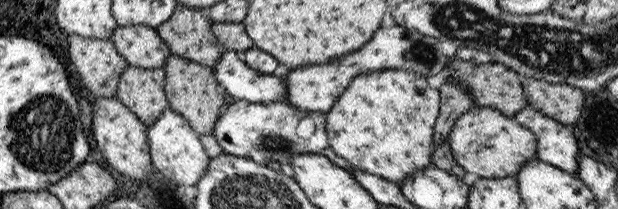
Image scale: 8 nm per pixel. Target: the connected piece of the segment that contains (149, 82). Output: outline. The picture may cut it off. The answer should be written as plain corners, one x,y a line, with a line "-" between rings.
127,65
121,72
117,81
116,93
114,96
121,101
134,116
145,126
157,122
161,111
168,106
163,90
164,72
162,67
142,69

